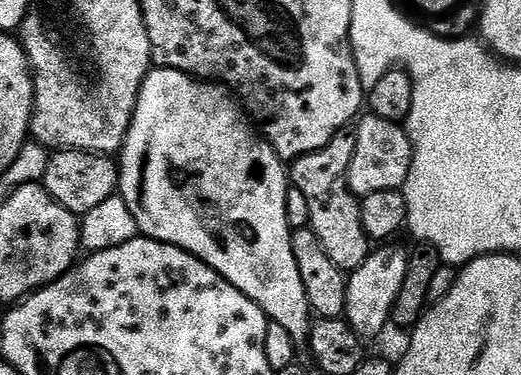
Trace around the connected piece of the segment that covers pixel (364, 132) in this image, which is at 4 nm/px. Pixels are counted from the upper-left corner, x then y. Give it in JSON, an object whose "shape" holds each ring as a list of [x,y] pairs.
{"shape":[[[365,115],[355,125],[355,151],[351,155],[351,167],[347,171],[349,189],[358,199],[372,195],[374,191],[391,191],[401,189],[407,175],[411,171],[413,162],[413,144],[409,142],[408,132],[398,122],[379,119],[372,115]]]}

